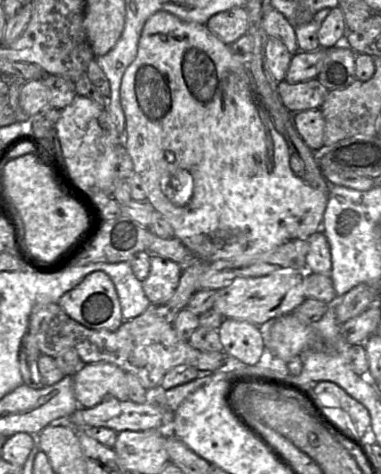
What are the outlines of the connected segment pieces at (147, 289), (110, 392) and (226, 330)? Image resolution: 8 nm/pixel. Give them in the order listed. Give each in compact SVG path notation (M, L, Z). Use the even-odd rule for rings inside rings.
M151 255L150 270L142 287L151 304L162 303L175 292L184 265L170 259Z
M98 362L82 365L73 375L74 396L80 407L93 407L105 398L128 399L125 371L118 366Z
M224 318L218 333L223 351L248 365L256 365L265 352L263 336L253 323Z

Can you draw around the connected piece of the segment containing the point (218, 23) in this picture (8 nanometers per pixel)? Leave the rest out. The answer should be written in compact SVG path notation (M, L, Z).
M235 7L216 13L205 25L222 42L231 45L248 32L247 9Z

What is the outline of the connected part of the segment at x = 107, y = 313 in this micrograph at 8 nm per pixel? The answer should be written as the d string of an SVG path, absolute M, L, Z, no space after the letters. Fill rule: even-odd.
M103 271L87 275L81 283L66 292L58 304L71 319L92 330L115 331L124 322L115 286Z

